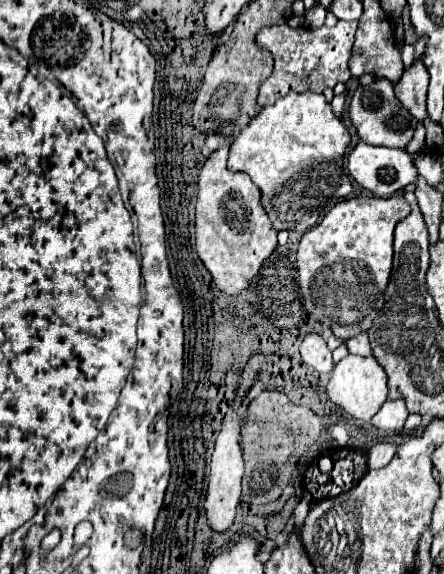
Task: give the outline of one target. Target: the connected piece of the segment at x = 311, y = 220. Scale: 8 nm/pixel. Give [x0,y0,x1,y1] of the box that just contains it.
[229,93,351,231]

